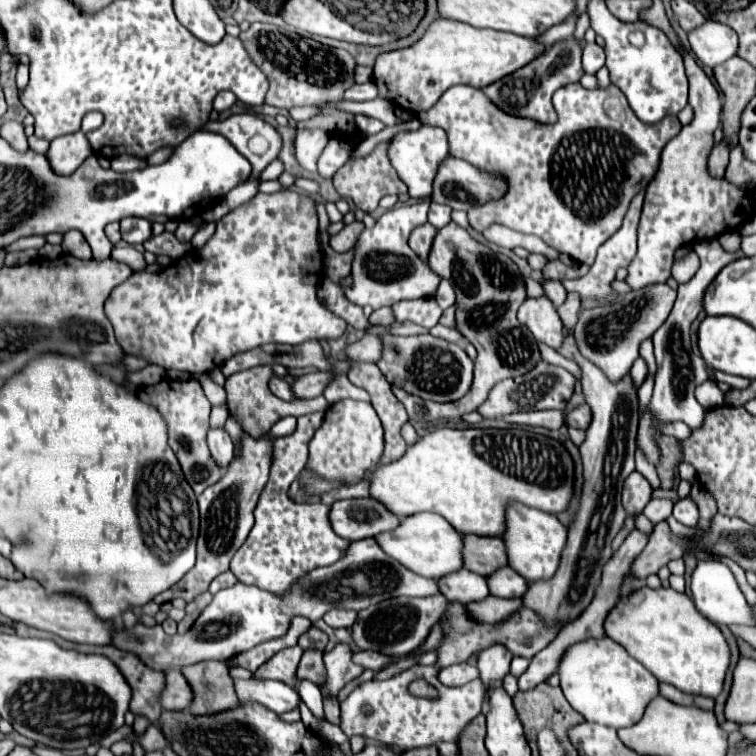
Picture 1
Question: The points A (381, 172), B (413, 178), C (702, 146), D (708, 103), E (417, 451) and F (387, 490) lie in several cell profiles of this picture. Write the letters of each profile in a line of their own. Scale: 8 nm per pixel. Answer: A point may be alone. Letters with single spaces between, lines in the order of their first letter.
A
B
C D
E F

